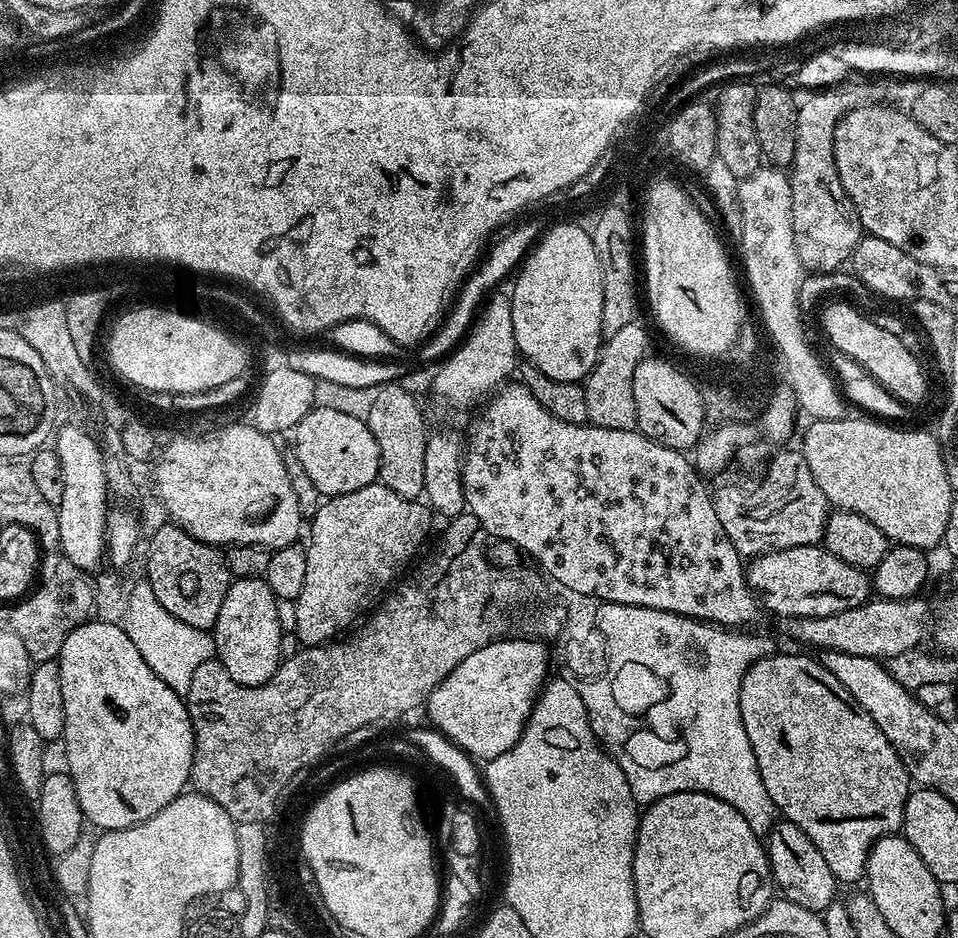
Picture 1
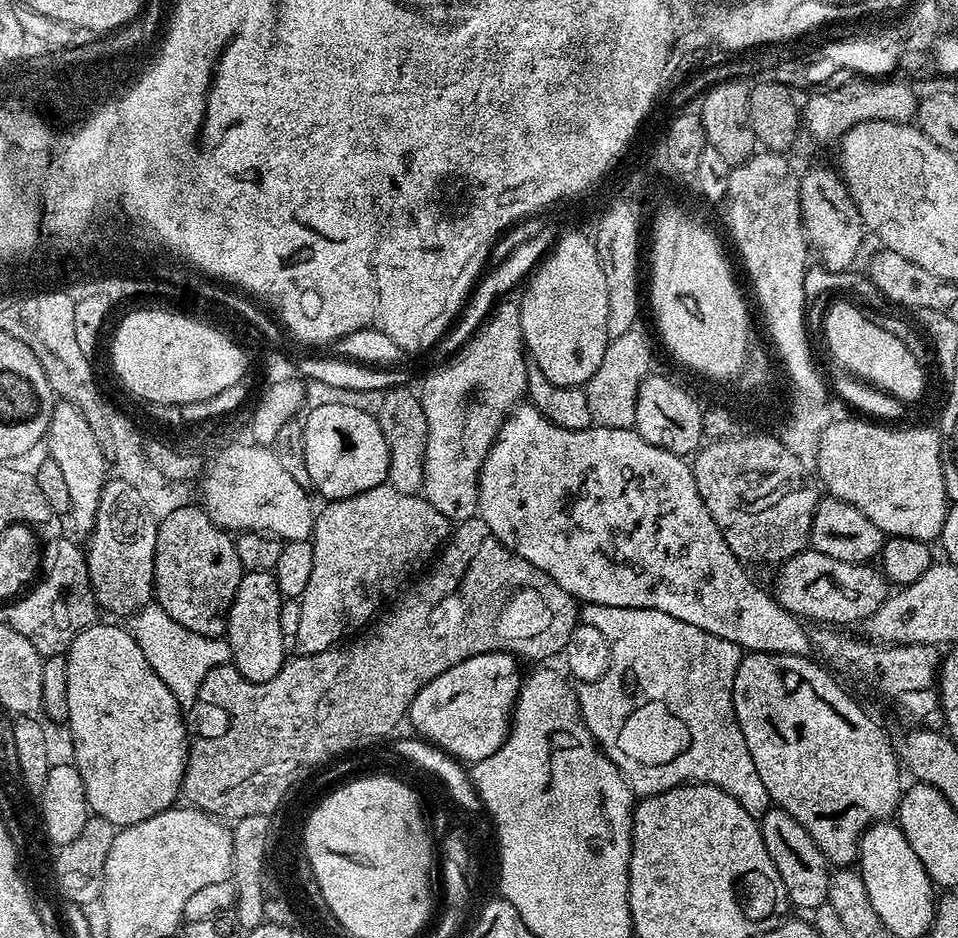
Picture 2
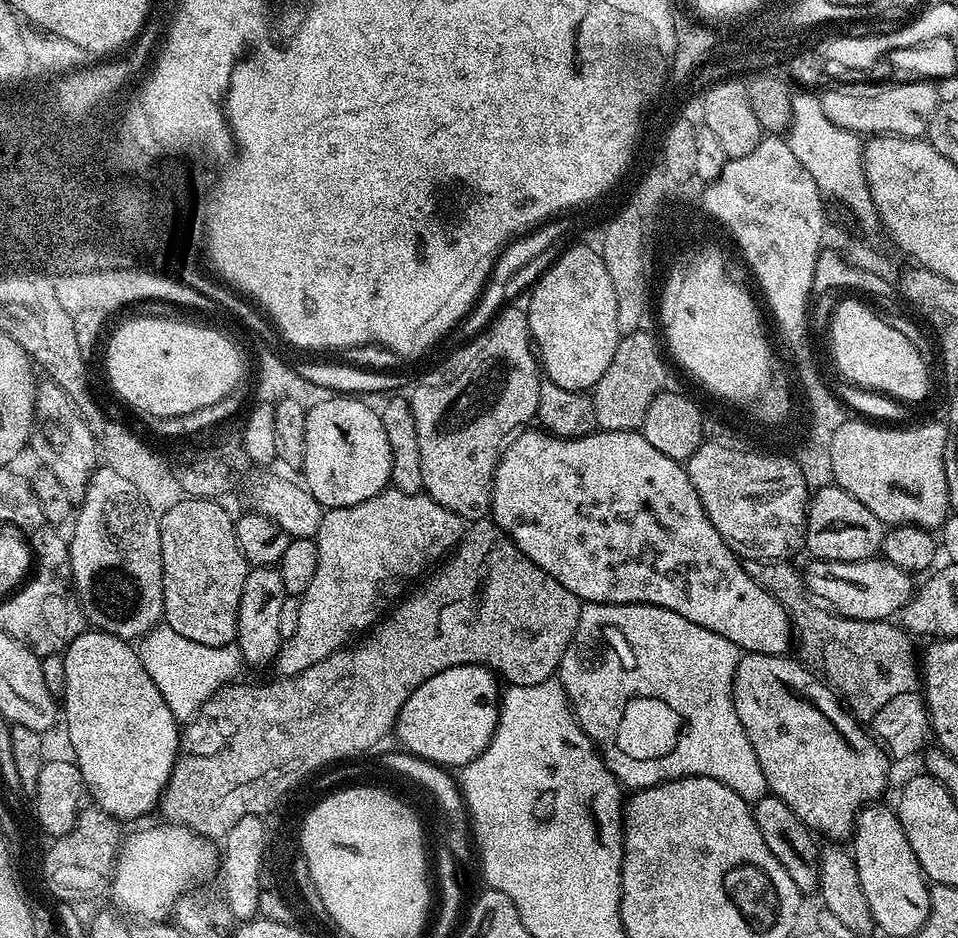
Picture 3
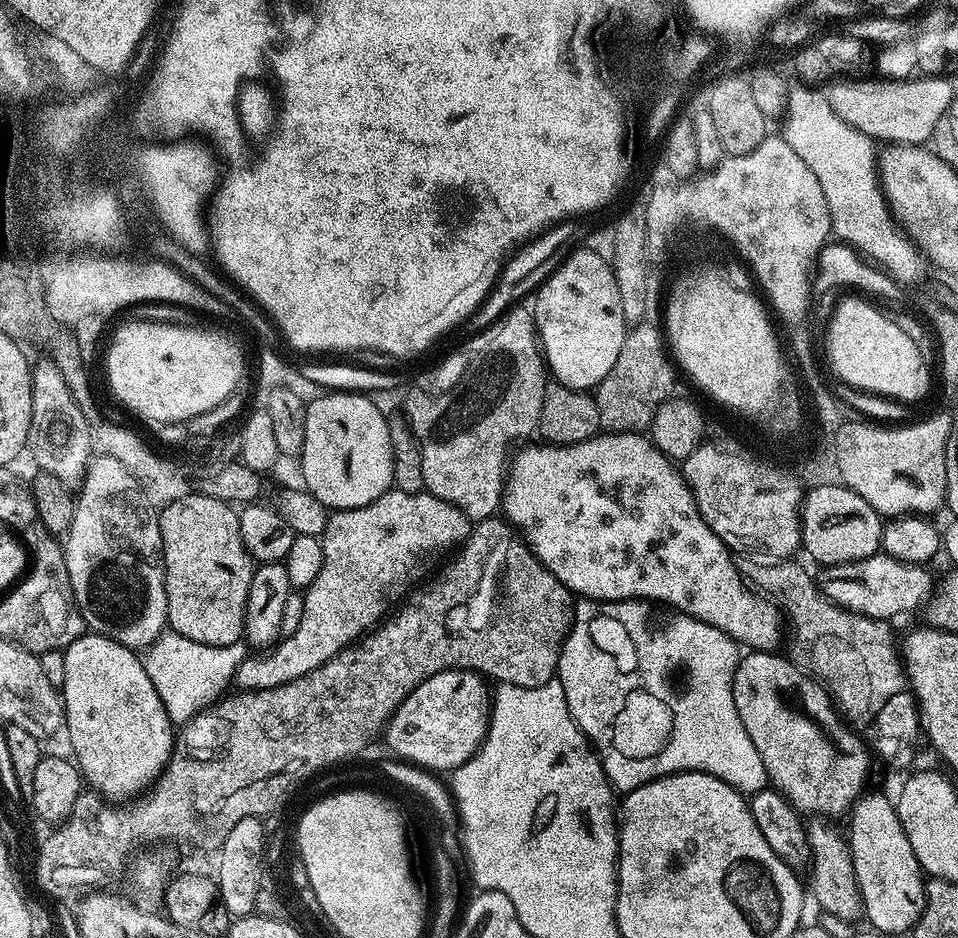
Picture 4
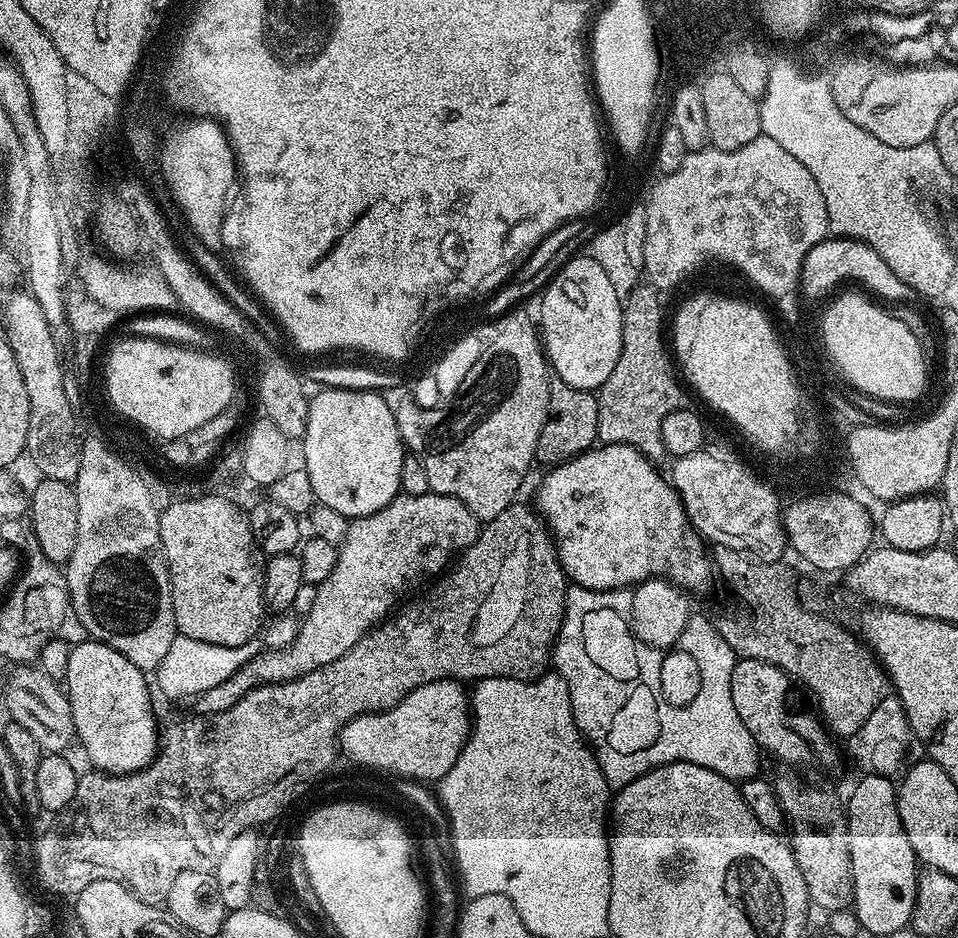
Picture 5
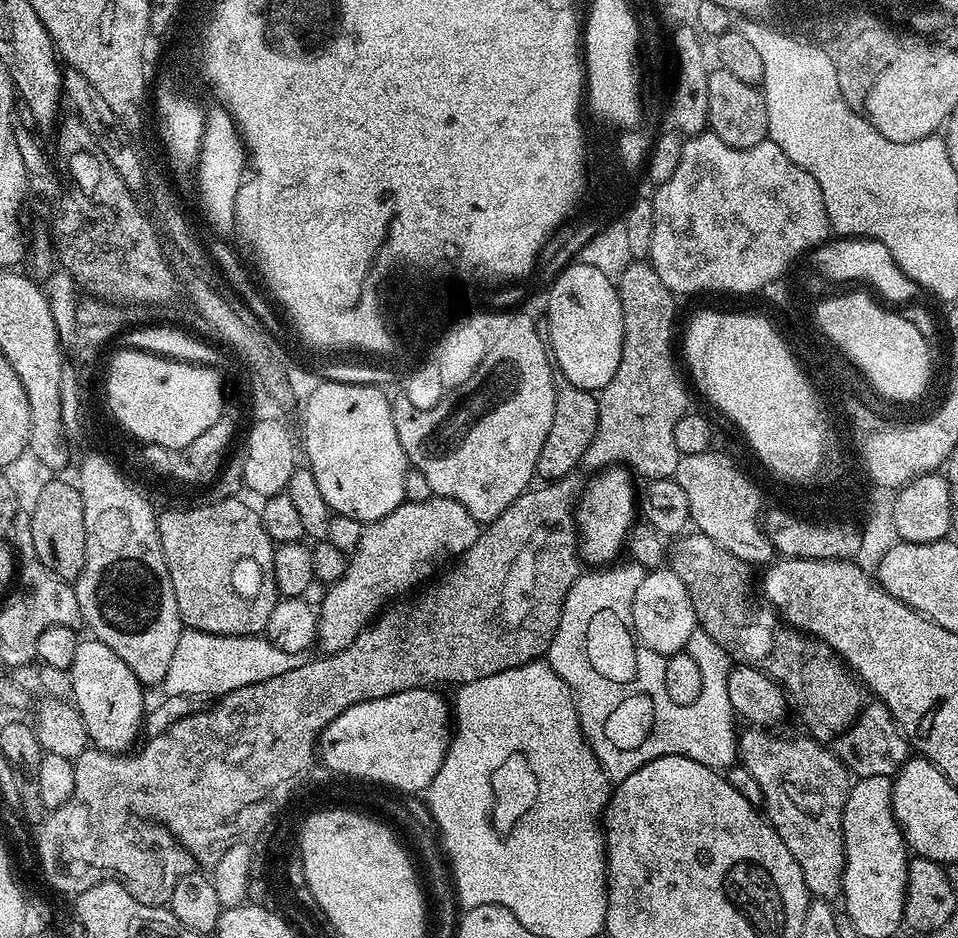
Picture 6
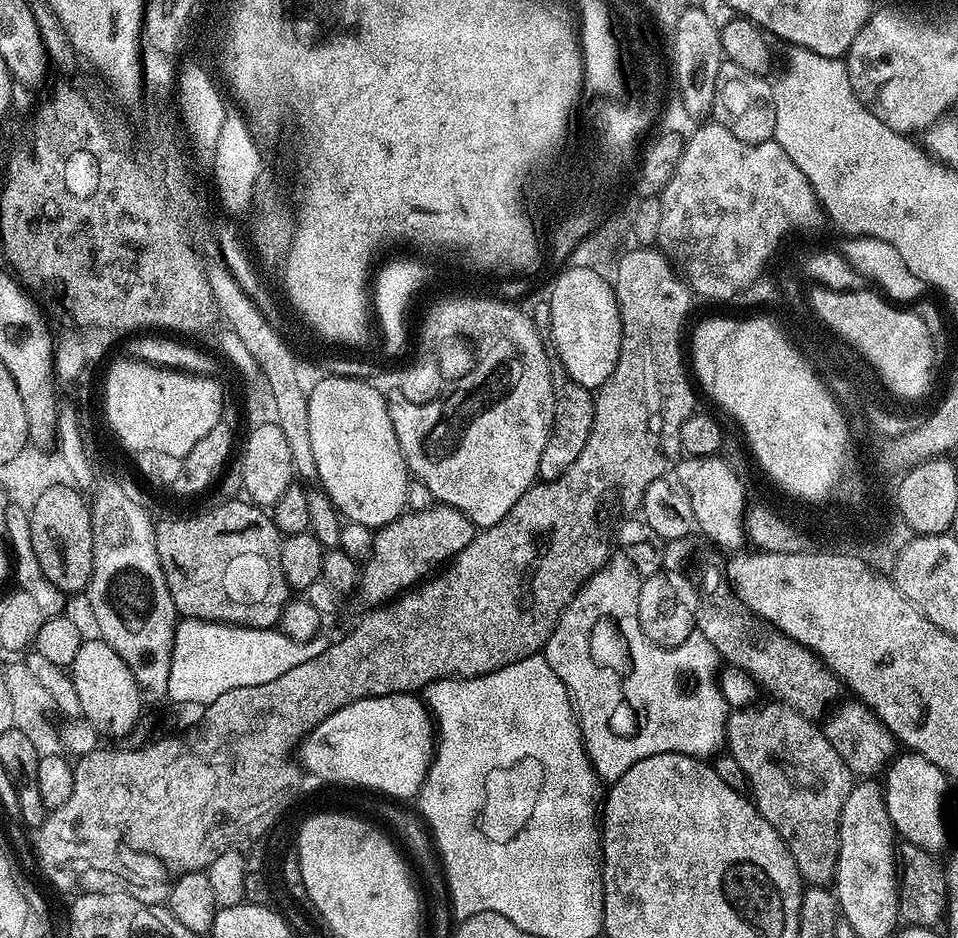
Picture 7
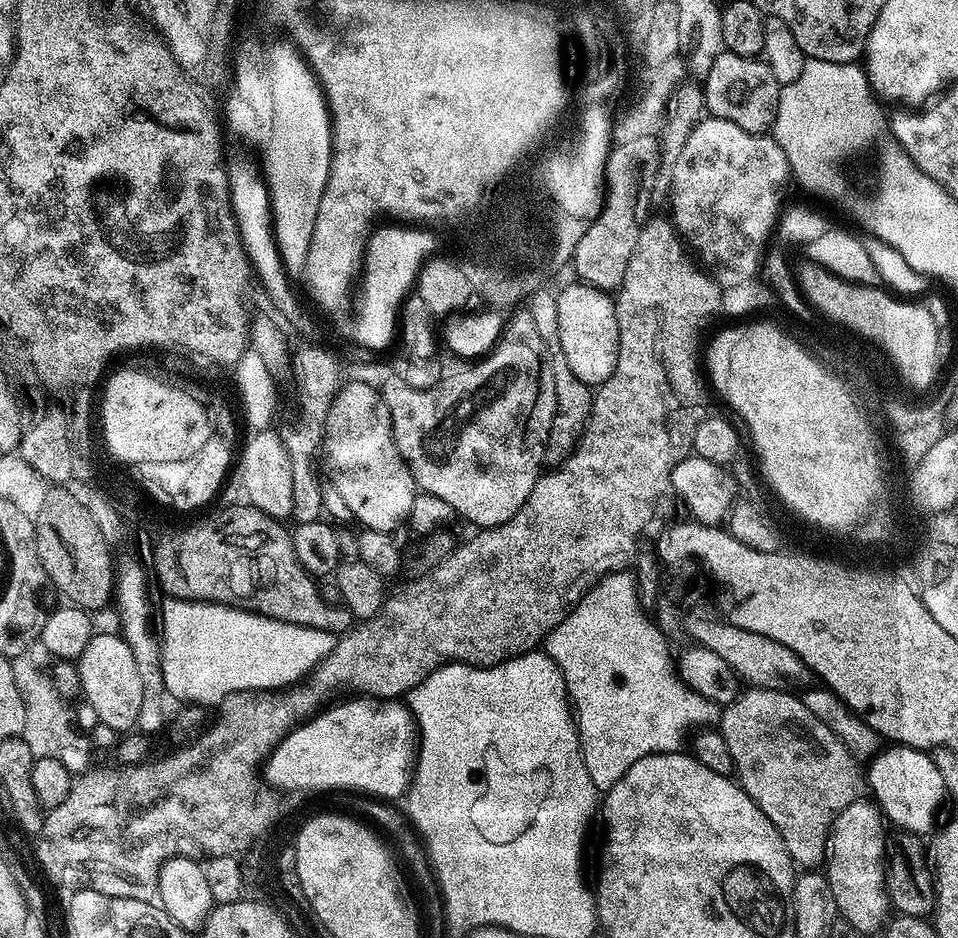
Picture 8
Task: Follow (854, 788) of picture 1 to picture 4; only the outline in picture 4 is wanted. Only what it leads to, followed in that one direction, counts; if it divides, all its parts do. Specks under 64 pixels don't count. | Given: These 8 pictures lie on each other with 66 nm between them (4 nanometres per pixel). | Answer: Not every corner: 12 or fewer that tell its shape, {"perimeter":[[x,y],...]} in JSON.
{"perimeter":[[741,655],[738,718],[771,787],[836,818],[869,745],[783,655]]}

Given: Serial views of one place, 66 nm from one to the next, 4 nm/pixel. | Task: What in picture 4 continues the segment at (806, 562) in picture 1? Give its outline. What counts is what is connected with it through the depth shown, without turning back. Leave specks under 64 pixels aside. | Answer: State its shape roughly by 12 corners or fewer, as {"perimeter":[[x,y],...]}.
{"perimeter":[[877,554],[825,567],[822,591],[871,620],[927,605],[922,564]]}

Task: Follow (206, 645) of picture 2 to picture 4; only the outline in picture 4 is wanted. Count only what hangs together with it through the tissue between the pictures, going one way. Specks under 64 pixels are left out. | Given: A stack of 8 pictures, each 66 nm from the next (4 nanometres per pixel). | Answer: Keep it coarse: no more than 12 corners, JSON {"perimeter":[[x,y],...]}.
{"perimeter":[[168,630],[143,657],[173,725],[221,699],[243,643]]}

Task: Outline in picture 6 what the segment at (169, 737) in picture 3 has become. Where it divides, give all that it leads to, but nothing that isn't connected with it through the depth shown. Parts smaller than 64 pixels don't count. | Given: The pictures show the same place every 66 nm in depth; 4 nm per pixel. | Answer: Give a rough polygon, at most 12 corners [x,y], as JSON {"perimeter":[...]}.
{"perimeter":[[102,641],[74,654],[71,699],[89,741],[127,753],[145,689]]}

